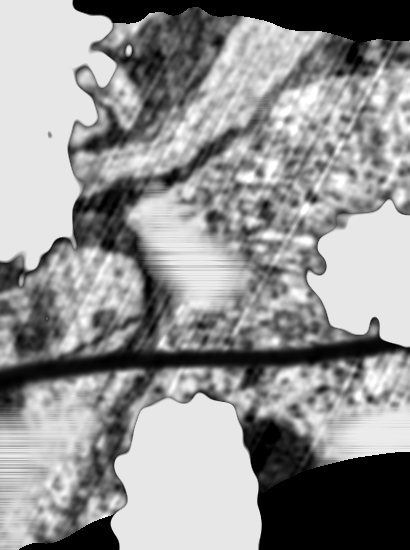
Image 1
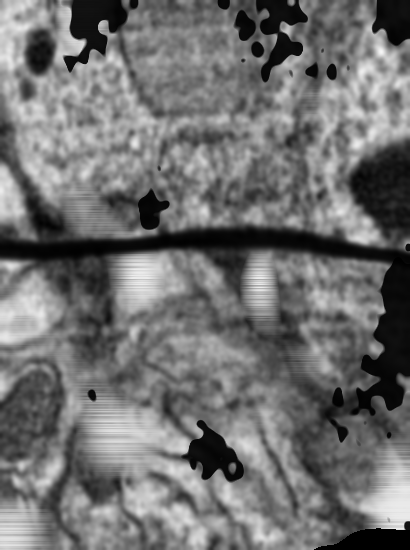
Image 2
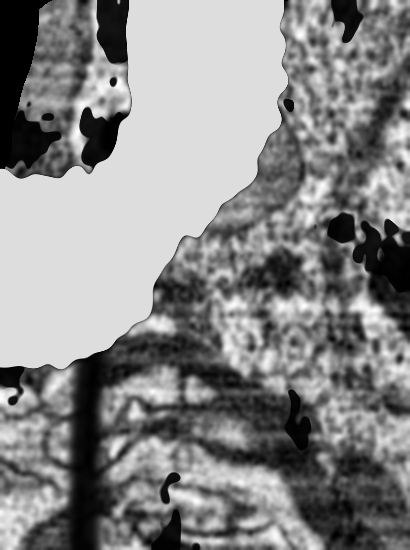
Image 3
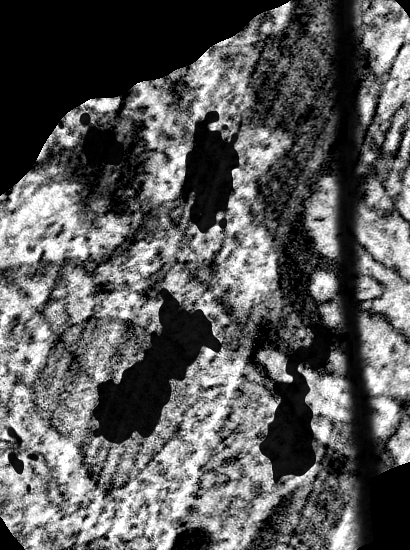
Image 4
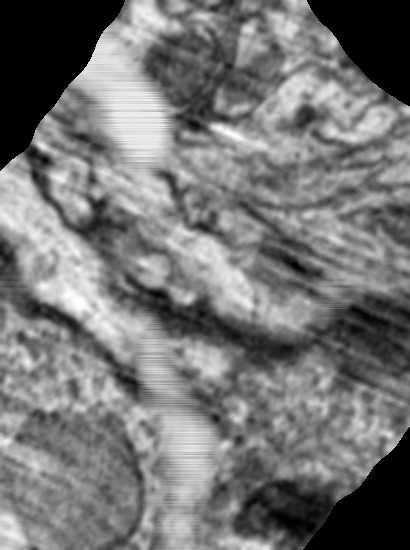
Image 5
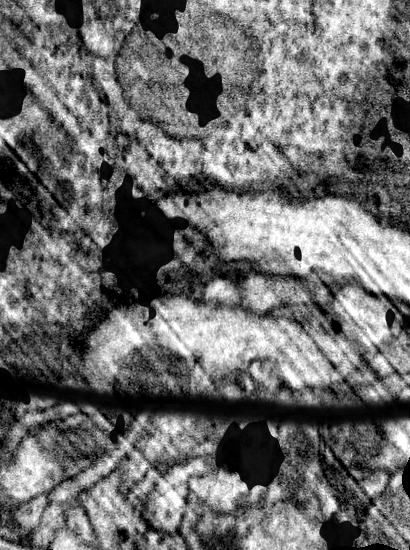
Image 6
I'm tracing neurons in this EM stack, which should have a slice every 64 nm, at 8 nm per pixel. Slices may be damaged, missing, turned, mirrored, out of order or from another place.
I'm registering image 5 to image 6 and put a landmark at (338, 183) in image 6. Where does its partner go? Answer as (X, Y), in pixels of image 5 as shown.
(22, 307)

